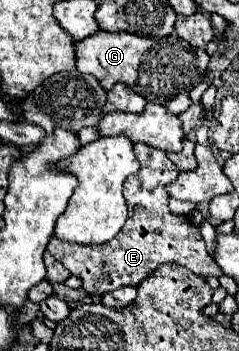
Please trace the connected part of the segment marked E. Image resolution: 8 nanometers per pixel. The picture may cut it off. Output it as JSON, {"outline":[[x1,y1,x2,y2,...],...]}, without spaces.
{"outline":[[145,143,135,145,135,155,141,169,125,179,123,195,129,205,129,217,115,239,103,245,73,245,61,243,59,239,51,237,47,251,59,263,63,263,71,271,71,275,77,275,83,281,81,287,89,295,105,295,107,291,115,291,125,285,137,287,147,275,151,275,161,263,167,261,179,263,201,277,221,277,223,271,215,263,215,259,209,257,199,229,195,229,189,217,169,211,169,195,165,191,165,185,177,179,177,167,173,167,171,159,161,149,147,147]]}

